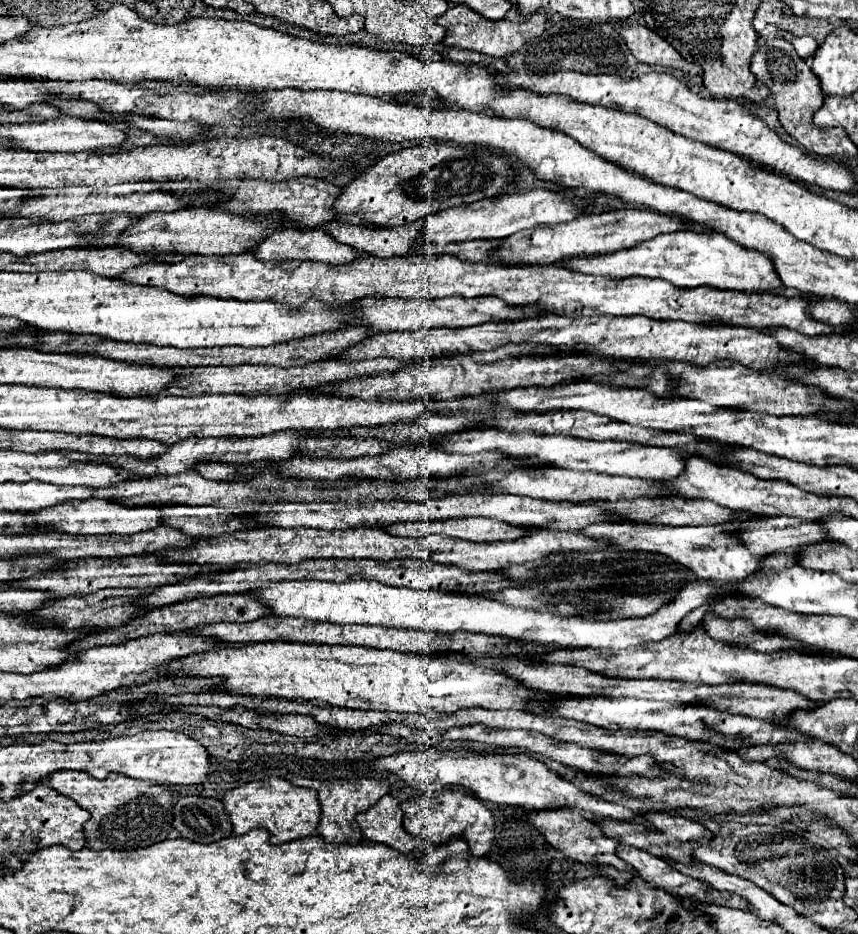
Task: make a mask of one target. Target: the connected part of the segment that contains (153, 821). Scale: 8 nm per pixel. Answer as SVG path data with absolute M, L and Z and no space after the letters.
M81 771L53 773L47 783L91 813L91 823L85 823L85 837L89 847L95 851L131 851L149 847L167 839L169 831L173 829L173 797L169 789L157 783L131 779L121 773L111 773L105 781L97 781Z

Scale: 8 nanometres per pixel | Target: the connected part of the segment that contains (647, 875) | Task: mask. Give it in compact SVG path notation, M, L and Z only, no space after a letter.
M619 843L619 845L617 845L617 857L621 857L625 863L629 863L629 865L639 873L639 877L641 877L643 881L647 881L647 883L651 883L651 885L655 885L655 887L659 887L659 889L665 889L665 891L669 891L669 893L681 893L681 897L693 897L695 901L701 901L701 903L715 903L715 905L725 905L725 907L735 907L735 909L747 911L747 905L745 905L745 901L741 901L741 897L731 895L731 899L729 899L727 893L715 891L715 889L711 889L709 883L679 873L679 871L673 869L667 861L663 861L661 857L655 857L655 855L643 851L643 849L637 849L637 847L633 847L633 845Z

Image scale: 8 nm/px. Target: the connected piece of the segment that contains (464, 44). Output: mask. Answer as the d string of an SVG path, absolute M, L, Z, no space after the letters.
M453 5L441 17L437 17L437 23L445 29L445 37L443 37L443 43L445 45L479 51L479 53L491 55L491 57L505 57L509 53L515 53L515 51L521 49L523 43L527 43L529 39L541 35L541 31L543 31L541 17L539 15L531 15L525 21L507 21L507 19L489 21L489 19L481 17L479 13L475 13L467 5Z

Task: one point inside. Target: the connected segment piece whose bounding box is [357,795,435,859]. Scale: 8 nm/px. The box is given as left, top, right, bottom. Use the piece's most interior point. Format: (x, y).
(382, 823)

